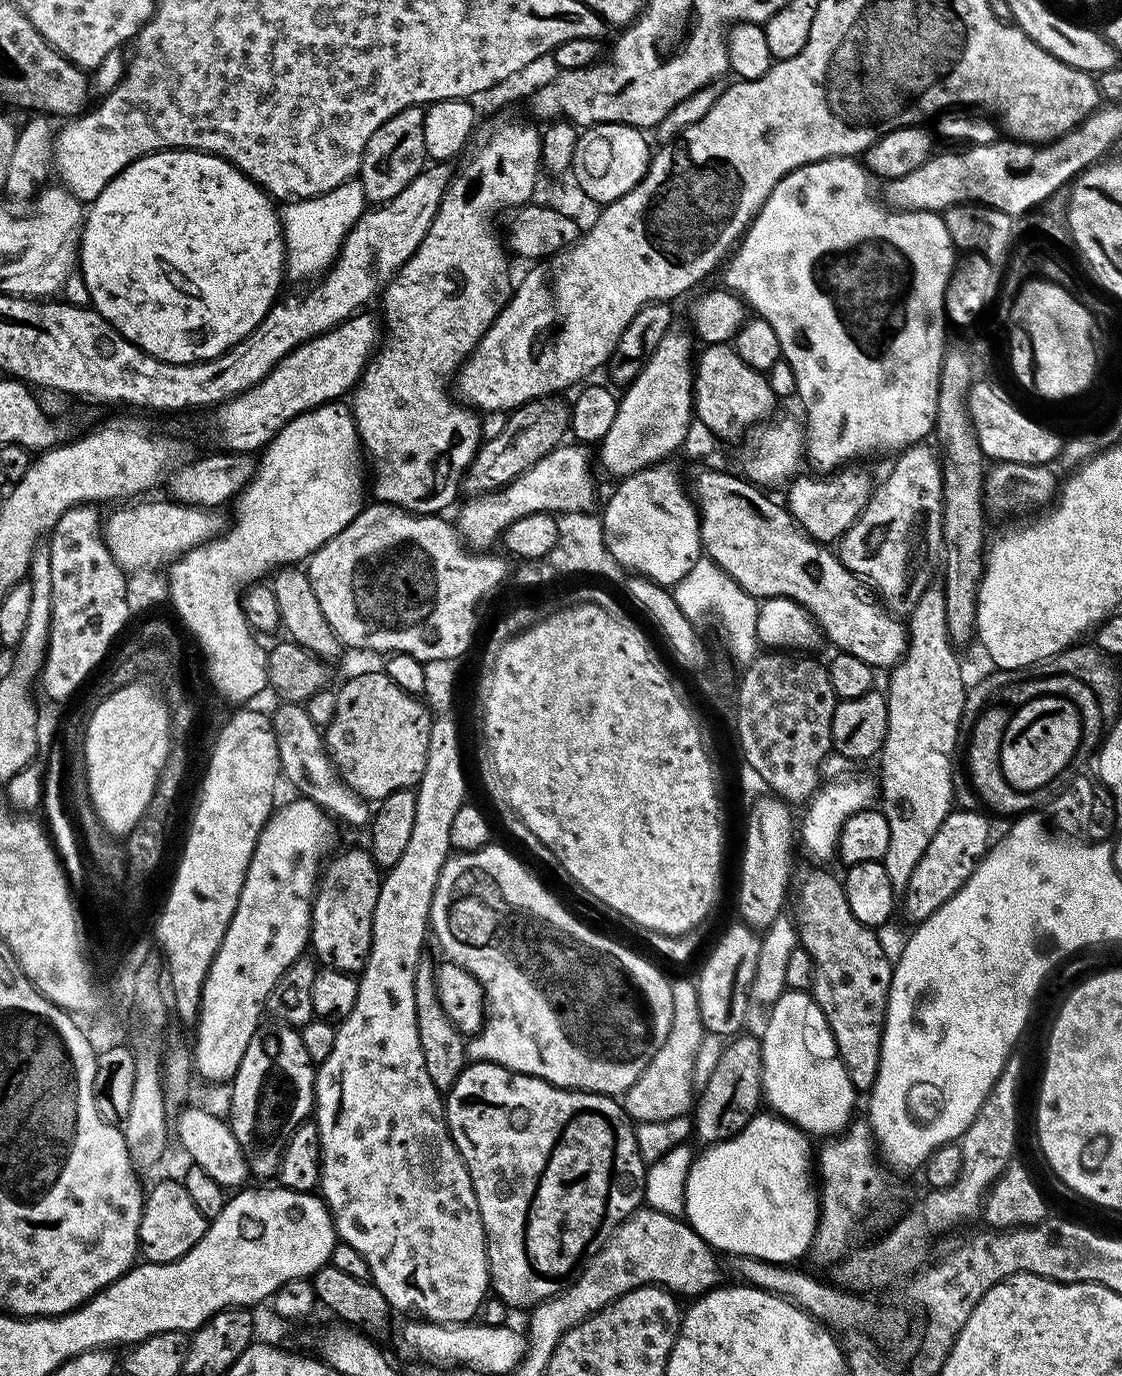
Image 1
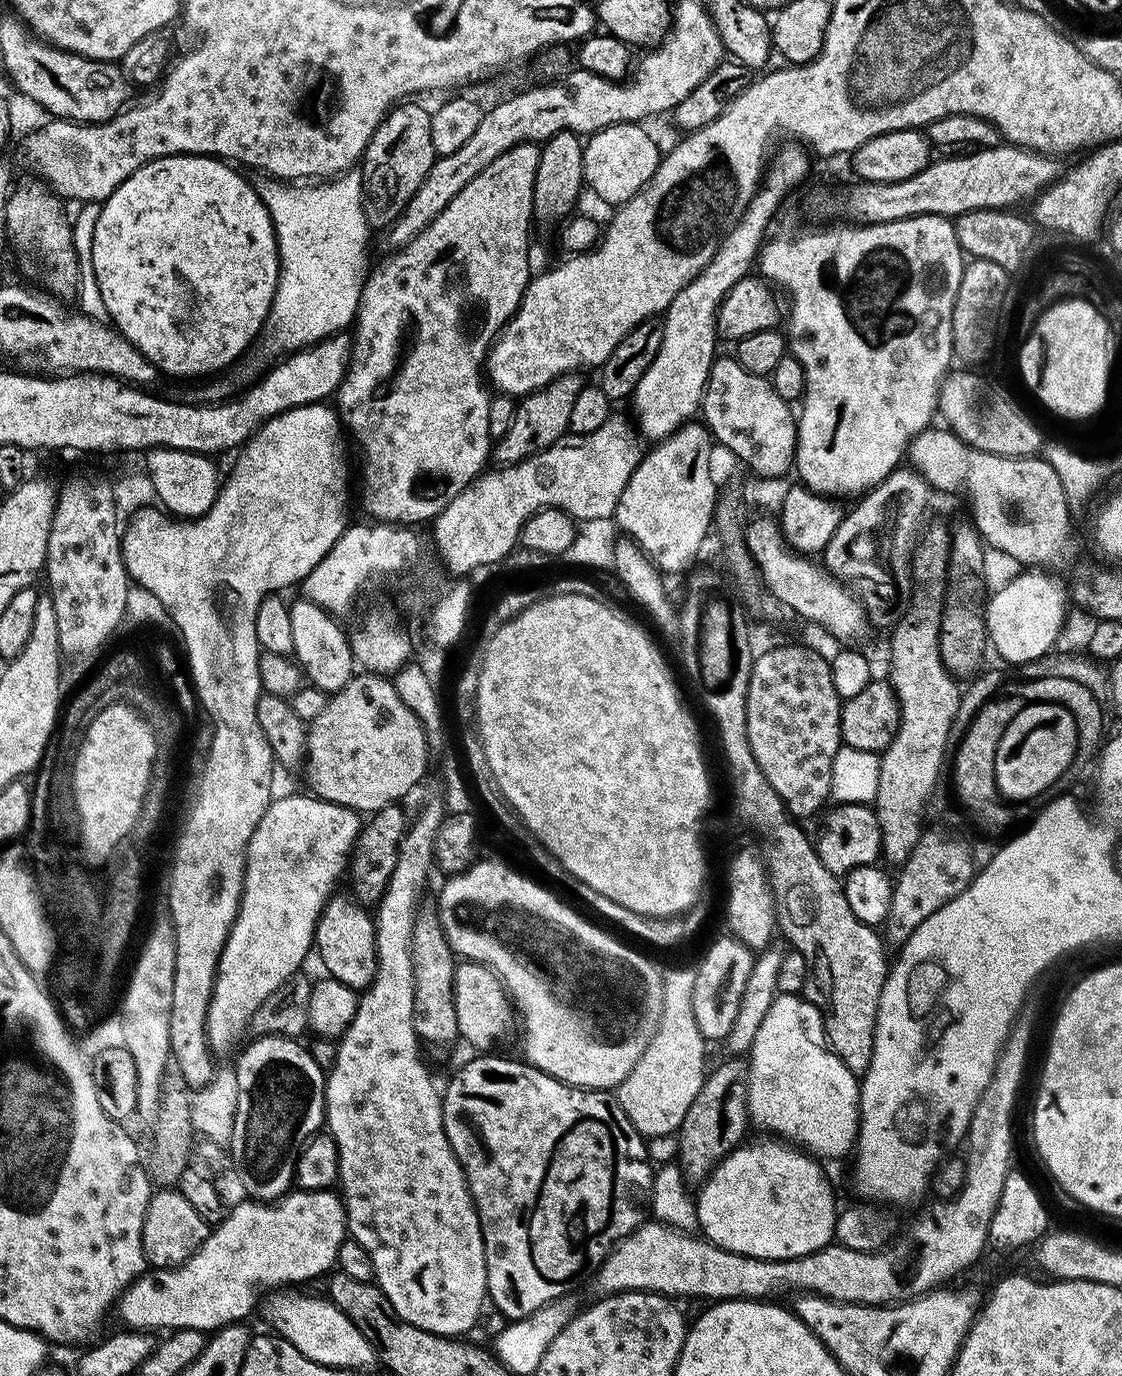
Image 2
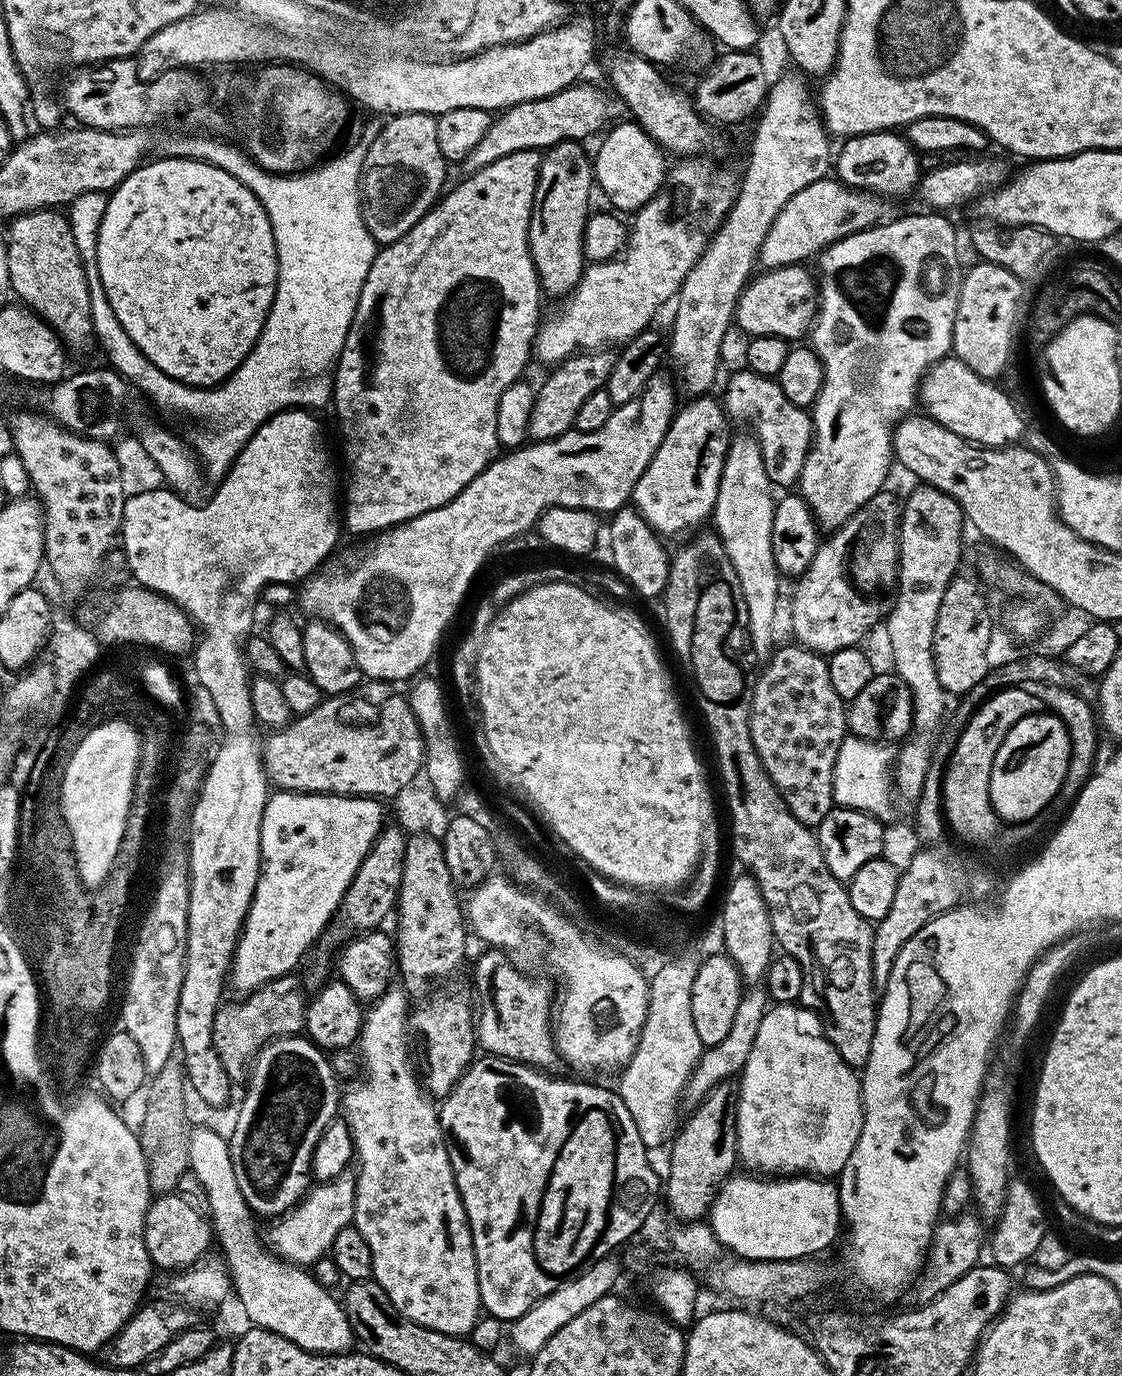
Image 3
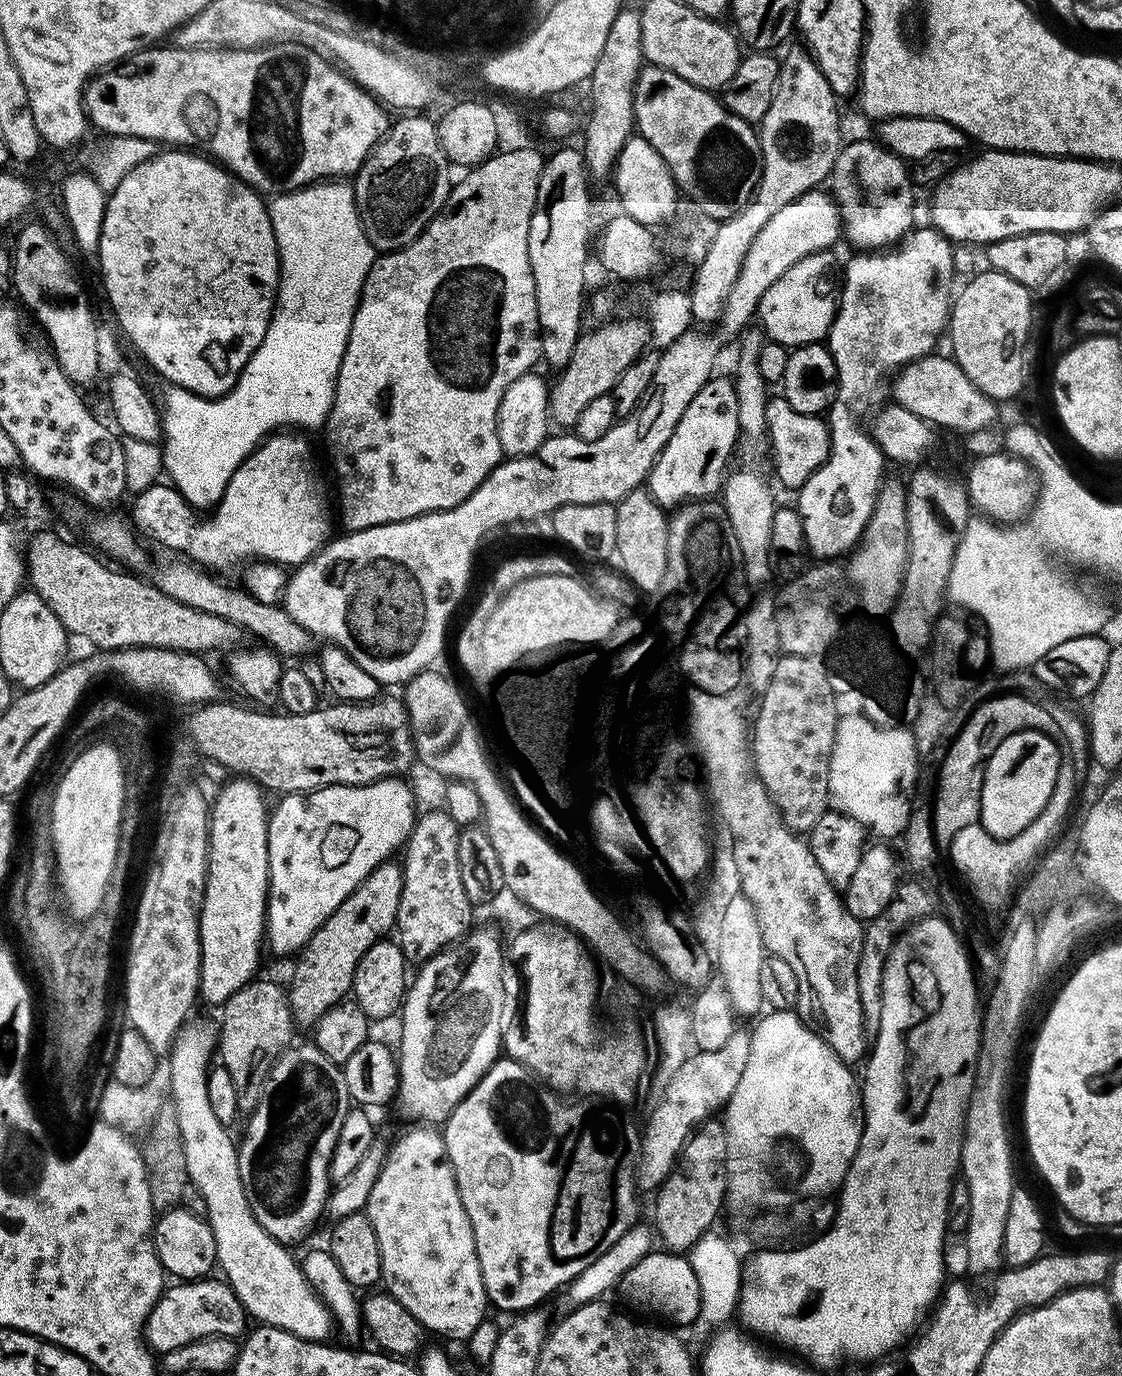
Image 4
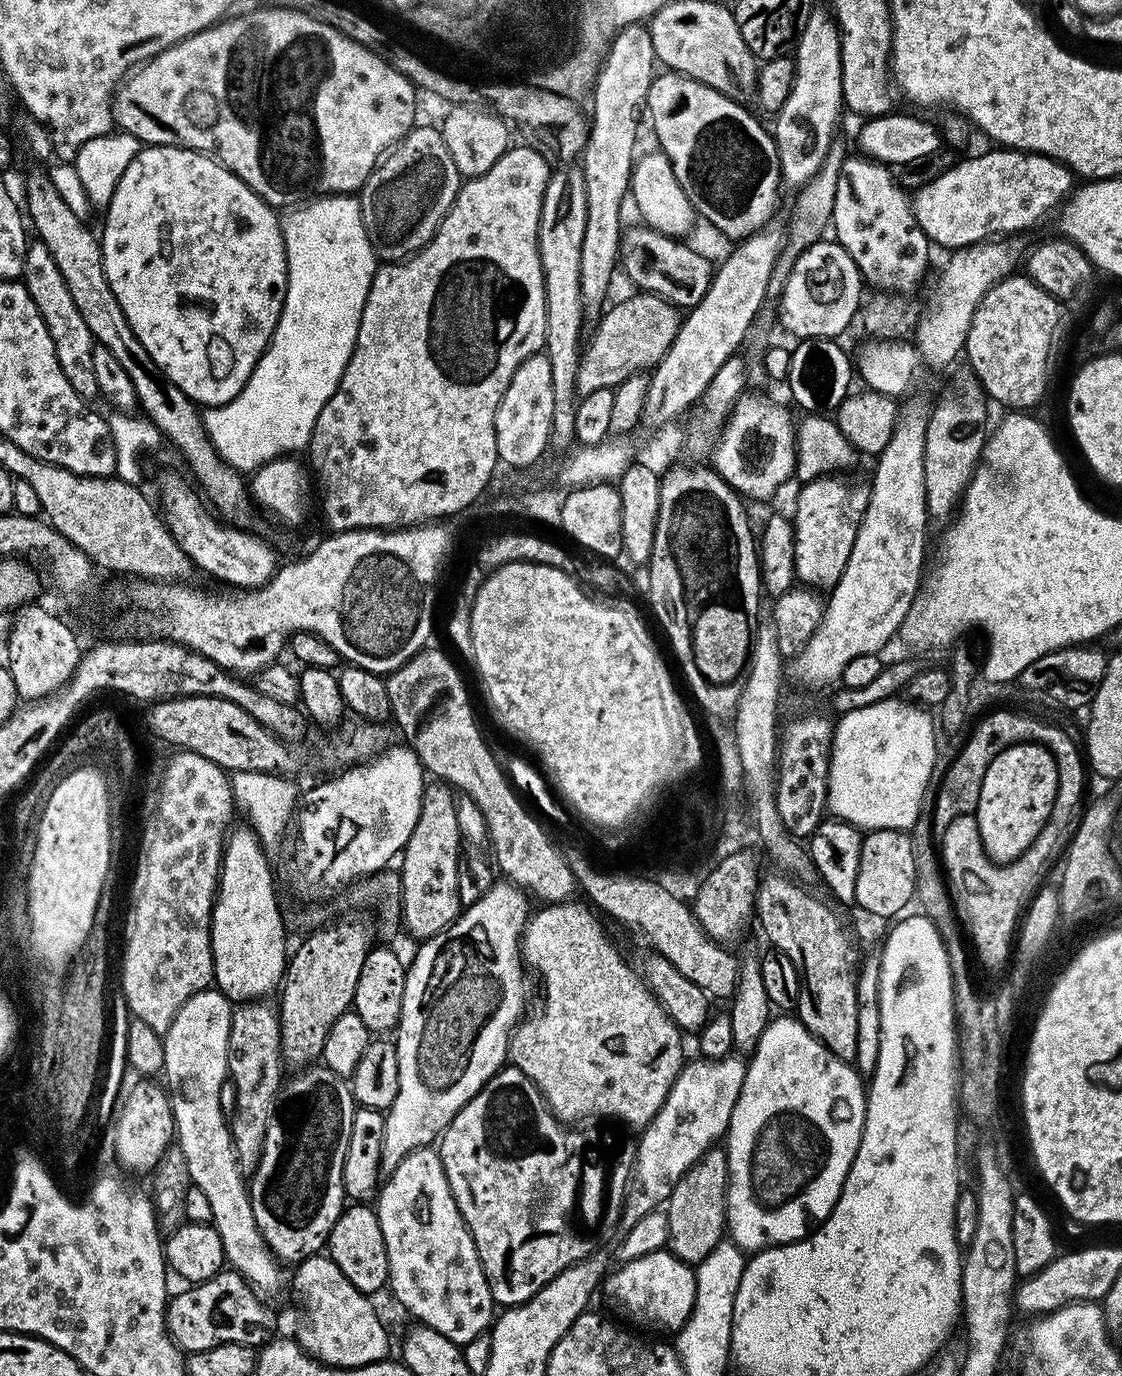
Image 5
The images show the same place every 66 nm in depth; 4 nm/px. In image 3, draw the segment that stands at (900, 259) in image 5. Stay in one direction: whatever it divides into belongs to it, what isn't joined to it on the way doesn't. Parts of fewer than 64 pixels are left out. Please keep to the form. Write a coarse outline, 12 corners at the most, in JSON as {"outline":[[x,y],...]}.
{"outline":[[899,131],[847,137],[834,172],[881,198],[913,191],[921,157]]}

